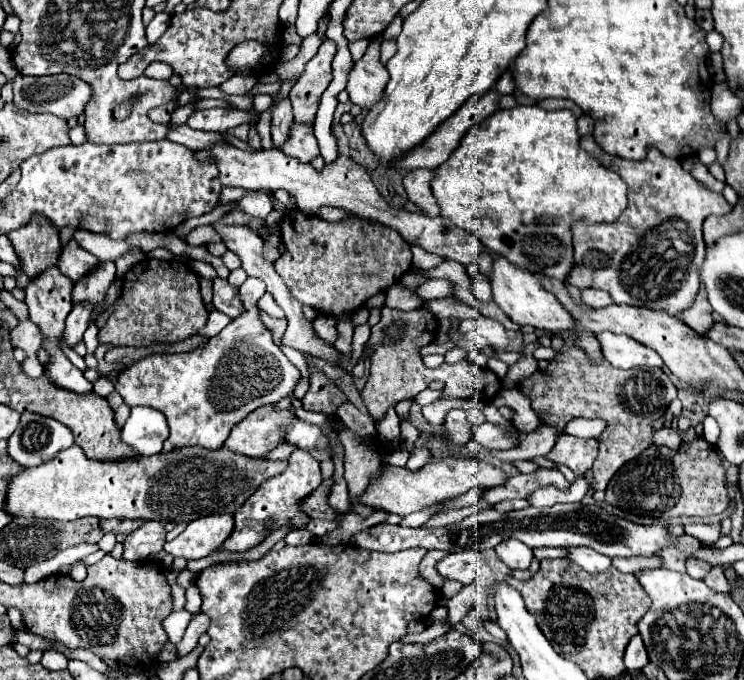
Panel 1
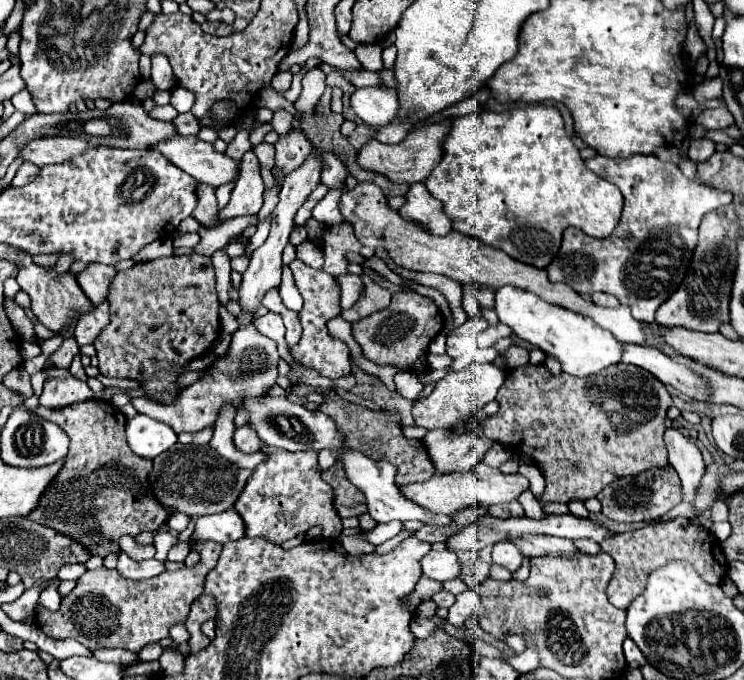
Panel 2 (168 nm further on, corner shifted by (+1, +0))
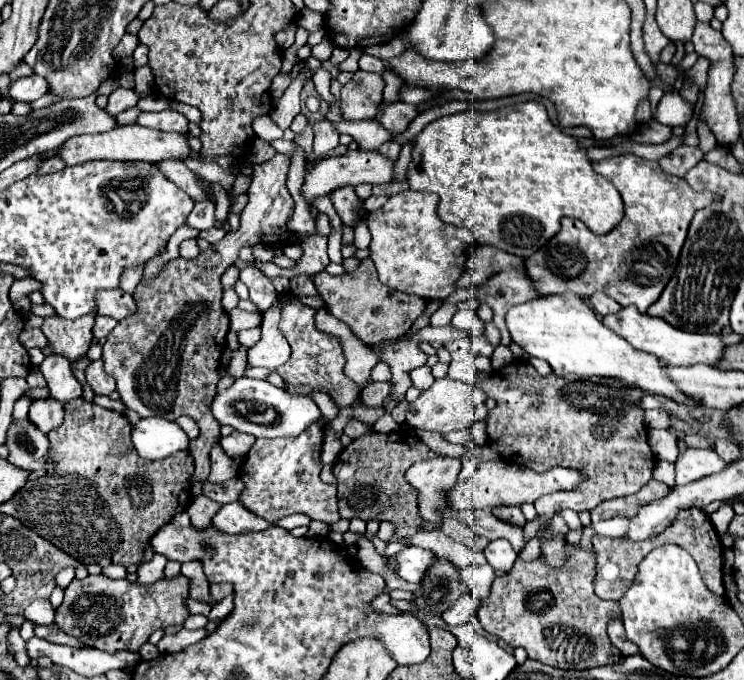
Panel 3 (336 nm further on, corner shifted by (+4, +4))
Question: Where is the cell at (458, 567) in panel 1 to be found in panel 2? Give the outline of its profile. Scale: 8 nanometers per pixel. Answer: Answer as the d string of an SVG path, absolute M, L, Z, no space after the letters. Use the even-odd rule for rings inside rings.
M444 549L444 551L430 551L422 557L422 575L434 581L448 581L460 575L460 563L456 553Z

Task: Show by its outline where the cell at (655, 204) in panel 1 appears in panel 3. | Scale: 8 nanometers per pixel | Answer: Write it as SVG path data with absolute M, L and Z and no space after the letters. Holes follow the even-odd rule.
M635 153L593 161L593 169L621 191L625 203L623 221L607 235L597 237L581 221L563 219L561 231L525 261L527 271L535 279L539 295L573 291L581 299L587 299L595 291L603 291L621 307L637 305L645 313L659 299L675 271L695 211L707 207L717 195L711 191L693 191L685 179L665 173L659 161L649 161Z

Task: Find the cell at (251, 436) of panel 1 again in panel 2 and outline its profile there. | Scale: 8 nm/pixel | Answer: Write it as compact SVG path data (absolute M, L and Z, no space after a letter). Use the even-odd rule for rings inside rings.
M244 425L244 427L240 427L240 429L234 431L234 445L236 445L236 449L242 451L242 453L254 453L254 451L258 451L264 443L258 439L258 435L256 435L248 425Z

